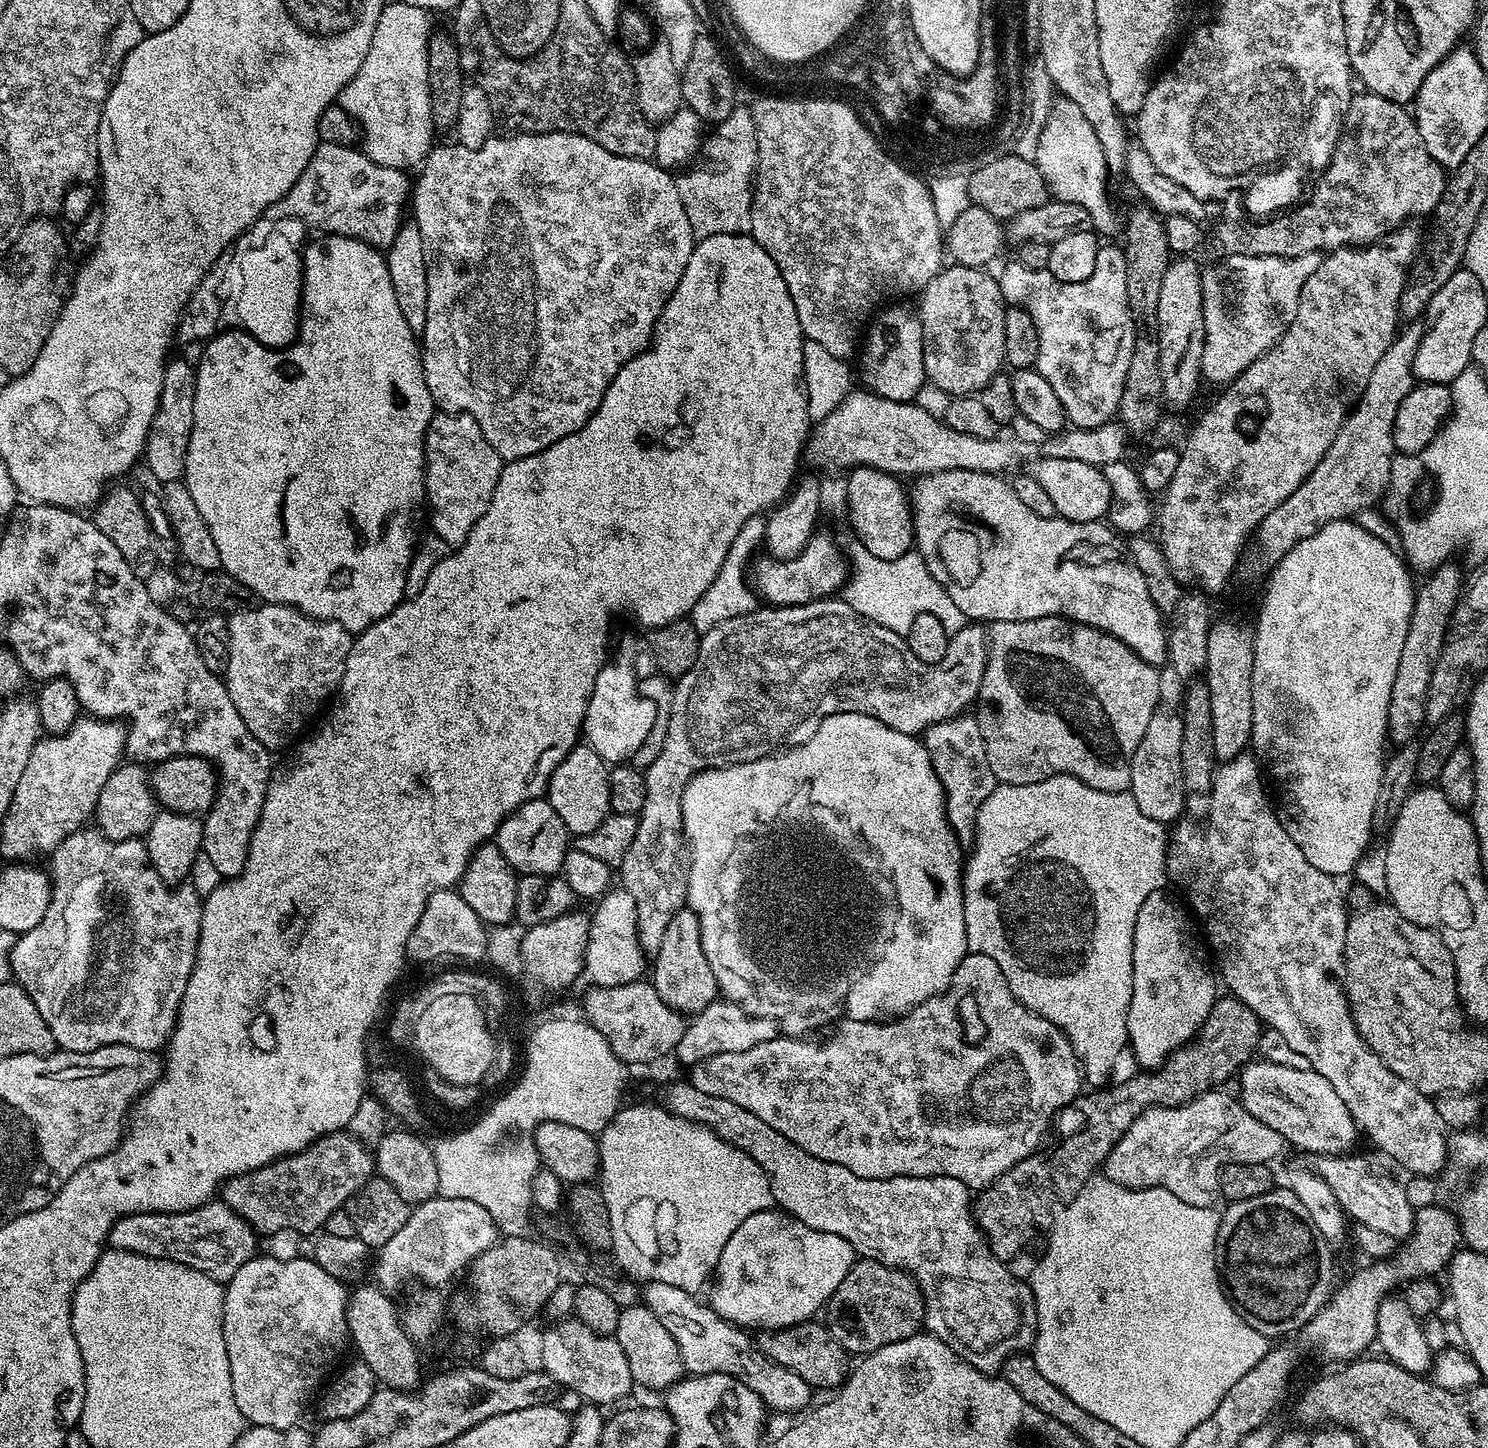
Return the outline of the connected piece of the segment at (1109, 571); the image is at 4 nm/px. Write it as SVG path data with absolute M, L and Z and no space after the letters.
M946 470L915 477L913 484L916 485L910 488L910 503L915 551L969 621L1062 616L1126 642L1147 664L1165 663L1168 655L1165 617L1150 598L1146 578L1142 578L1138 566L1125 558L1121 549L1120 552L1116 549L1117 537L1107 523L1061 520L1057 515L1042 518L1018 499L1007 479L985 472Z

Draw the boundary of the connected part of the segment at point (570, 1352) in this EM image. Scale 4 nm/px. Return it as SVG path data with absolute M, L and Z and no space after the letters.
M567 1318L552 1324L540 1336L540 1360L543 1371L547 1372L561 1389L569 1388L581 1396L581 1401L605 1406L620 1400L631 1388L634 1381L626 1354L612 1336L599 1336L581 1320Z

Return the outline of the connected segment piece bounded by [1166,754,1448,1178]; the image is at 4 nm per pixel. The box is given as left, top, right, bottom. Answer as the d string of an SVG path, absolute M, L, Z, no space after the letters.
M1245 754L1242 756L1235 756L1233 760L1226 760L1223 761L1217 767L1216 773L1212 776L1212 790L1208 793L1206 797L1206 803L1208 803L1208 821L1205 822L1204 825L1195 824L1194 821L1188 820L1189 818L1184 818L1179 821L1171 829L1170 832L1170 839L1168 841L1168 871L1166 873L1167 879L1169 881L1172 880L1174 883L1177 884L1178 887L1180 887L1180 892L1182 895L1185 896L1186 899L1188 899L1187 907L1191 909L1191 911L1194 913L1196 911L1195 919L1198 921L1200 919L1199 927L1202 929L1204 927L1204 932L1206 935L1208 935L1208 944L1210 947L1212 947L1212 952L1214 955L1216 955L1216 960L1218 963L1220 963L1220 972L1218 968L1218 976L1219 979L1222 981L1223 987L1224 984L1229 993L1231 995L1237 996L1239 1000L1243 1002L1246 1006L1250 1006L1250 1010L1254 1010L1254 1014L1260 1019L1261 1022L1263 1022L1267 1027L1273 1028L1274 1030L1278 1030L1278 1034L1282 1034L1284 1037L1286 1037L1286 1042L1290 1042L1290 1046L1294 1046L1294 1050L1298 1050L1298 1054L1304 1055L1308 1061L1310 1061L1310 1066L1312 1067L1313 1072L1317 1072L1318 1074L1322 1074L1322 1078L1326 1078L1326 1082L1330 1082L1330 1086L1334 1090L1334 1094L1338 1094L1338 1098L1342 1098L1342 1102L1346 1102L1346 1110L1351 1114L1352 1117L1356 1120L1356 1126L1357 1129L1361 1133L1364 1132L1366 1135L1369 1136L1370 1139L1373 1140L1374 1143L1377 1144L1378 1147L1381 1148L1382 1151L1385 1152L1388 1156L1393 1156L1394 1159L1397 1160L1398 1163L1401 1164L1402 1167L1405 1168L1406 1171L1412 1172L1408 1173L1411 1174L1413 1177L1418 1176L1427 1176L1429 1178L1435 1177L1435 1172L1440 1172L1443 1170L1443 1168L1446 1168L1446 1165L1448 1164L1448 1143L1446 1141L1446 1128L1445 1125L1442 1123L1440 1115L1438 1114L1438 1110L1436 1109L1436 1100L1433 1099L1431 1096L1427 1096L1426 1094L1422 1094L1417 1088L1414 1086L1410 1086L1410 1082L1406 1082L1402 1078L1398 1078L1393 1072L1382 1063L1382 1061L1378 1058L1378 1054L1374 1054L1374 1050L1370 1050L1370 1046L1366 1043L1365 1040L1363 1040L1360 1035L1358 1034L1358 1030L1356 1029L1356 1024L1354 1021L1352 1021L1352 1011L1348 1008L1348 998L1344 995L1344 985L1341 980L1341 972L1344 966L1344 947L1346 946L1346 926L1348 925L1348 921L1350 919L1350 912L1349 909L1346 907L1346 896L1345 893L1342 891L1340 892L1340 888L1335 879L1331 876L1327 876L1326 874L1322 874L1322 870L1318 870L1315 868L1315 866L1310 866L1310 862L1306 862L1306 854L1302 854L1302 850L1298 850L1298 846L1294 842L1294 838L1291 834L1289 834L1287 827L1282 823L1281 817L1277 815L1275 816L1274 813L1272 813L1272 808L1270 805L1268 805L1268 796L1266 793L1264 793L1264 784L1262 781L1260 781L1260 768L1261 765L1258 763L1257 757L1252 754Z

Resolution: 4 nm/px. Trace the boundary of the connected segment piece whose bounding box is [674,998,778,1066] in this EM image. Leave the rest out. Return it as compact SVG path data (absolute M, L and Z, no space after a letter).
M717 998L713 1004L695 1013L687 1021L682 1042L678 1042L674 1056L675 1059L680 1059L684 1066L691 1066L714 1054L750 1050L750 1046L758 1046L758 1042L775 1040L777 1035L778 1026L772 1020L751 1016L746 1009L739 1008L732 1001Z

